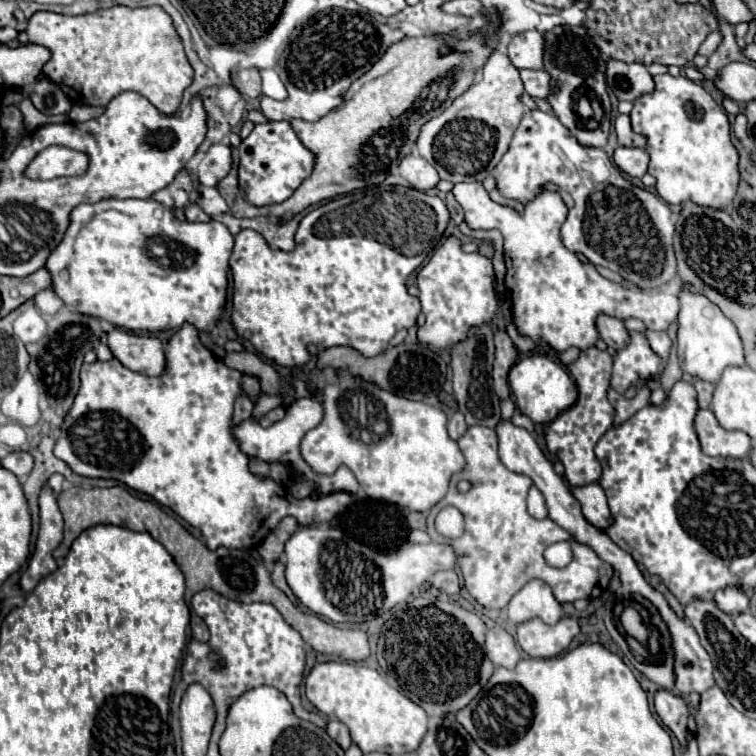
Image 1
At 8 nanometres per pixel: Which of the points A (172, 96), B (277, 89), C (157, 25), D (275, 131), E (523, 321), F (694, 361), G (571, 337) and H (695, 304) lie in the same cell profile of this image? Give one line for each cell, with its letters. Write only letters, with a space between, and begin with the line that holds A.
A C
B
D
E G
F H

